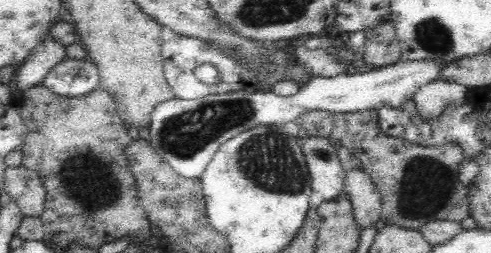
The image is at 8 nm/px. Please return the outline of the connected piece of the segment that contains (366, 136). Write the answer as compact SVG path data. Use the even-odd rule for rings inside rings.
M375 108L352 113L307 110L299 113L294 122L301 138L324 138L335 150L347 148L351 158L361 160L363 171L380 192L381 220L387 225L417 231L427 220L459 222L467 217L466 186L458 179L459 164L463 162L458 148L417 146L387 135L379 126L378 110Z

